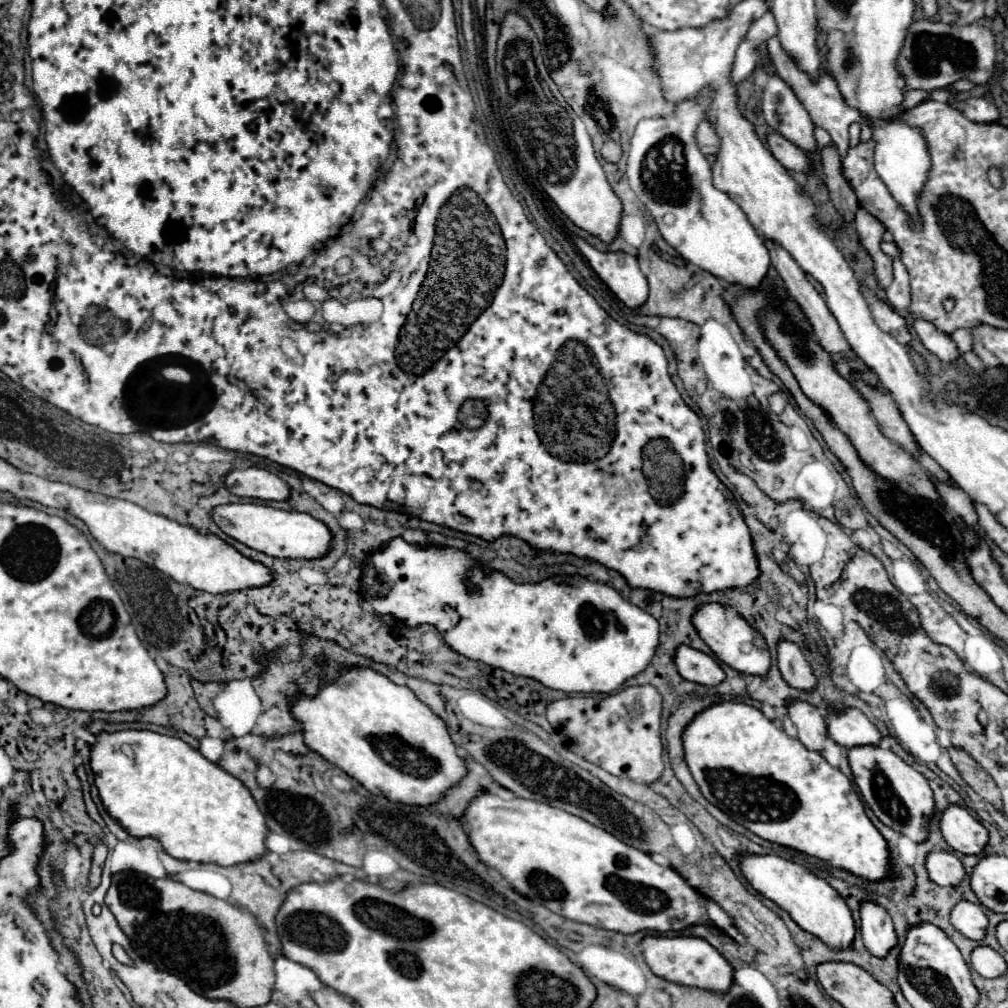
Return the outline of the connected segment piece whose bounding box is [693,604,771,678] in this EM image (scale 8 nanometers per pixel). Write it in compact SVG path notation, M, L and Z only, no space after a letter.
M705 604L693 616L693 624L695 624L699 636L705 640L705 644L713 650L713 654L721 662L725 662L727 666L731 666L733 670L737 670L741 674L751 674L751 676L761 676L761 678L767 676L767 672L771 668L769 648L767 648L763 636L759 632L755 632L737 612L731 612L729 608L725 610L719 604Z

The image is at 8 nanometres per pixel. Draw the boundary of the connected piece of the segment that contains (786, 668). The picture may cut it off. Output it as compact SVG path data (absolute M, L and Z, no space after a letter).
M781 640L777 646L777 654L779 654L779 670L785 678L785 682L797 690L813 692L817 678L811 672L811 666L805 660L799 646Z

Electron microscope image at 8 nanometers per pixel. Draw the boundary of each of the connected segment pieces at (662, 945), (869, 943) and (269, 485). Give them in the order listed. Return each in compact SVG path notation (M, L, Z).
M645 936L641 940L641 950L647 966L653 974L683 986L697 986L713 992L727 992L733 982L731 964L703 938L697 936Z
M863 902L861 906L861 934L867 950L877 958L887 958L897 946L897 934L891 916L885 908L873 902Z
M263 468L231 470L225 478L225 486L237 496L259 500L287 500L291 494L287 482Z

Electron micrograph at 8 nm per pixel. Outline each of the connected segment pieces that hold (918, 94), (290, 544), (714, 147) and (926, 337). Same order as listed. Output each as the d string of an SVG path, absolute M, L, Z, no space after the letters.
M911 90L911 92L905 92L905 100L903 100L901 106L905 110L909 110L909 108L913 108L913 106L925 102L925 100L929 100L929 92L925 92L925 90Z
M225 504L213 510L215 524L231 538L247 544L253 550L265 552L277 558L293 558L293 560L317 560L329 554L333 534L331 530L317 518L297 510L277 510L265 504Z
M703 120L703 122L697 126L695 140L697 140L697 144L699 144L699 150L701 150L705 156L713 156L713 154L717 154L719 144L721 144L717 132L713 130L713 126L711 126L707 120Z
M915 320L913 328L917 332L917 336L921 338L921 342L925 344L925 348L933 354L937 354L943 362L955 362L961 352L957 350L957 344L951 340L949 334L939 332L931 322L925 320Z

